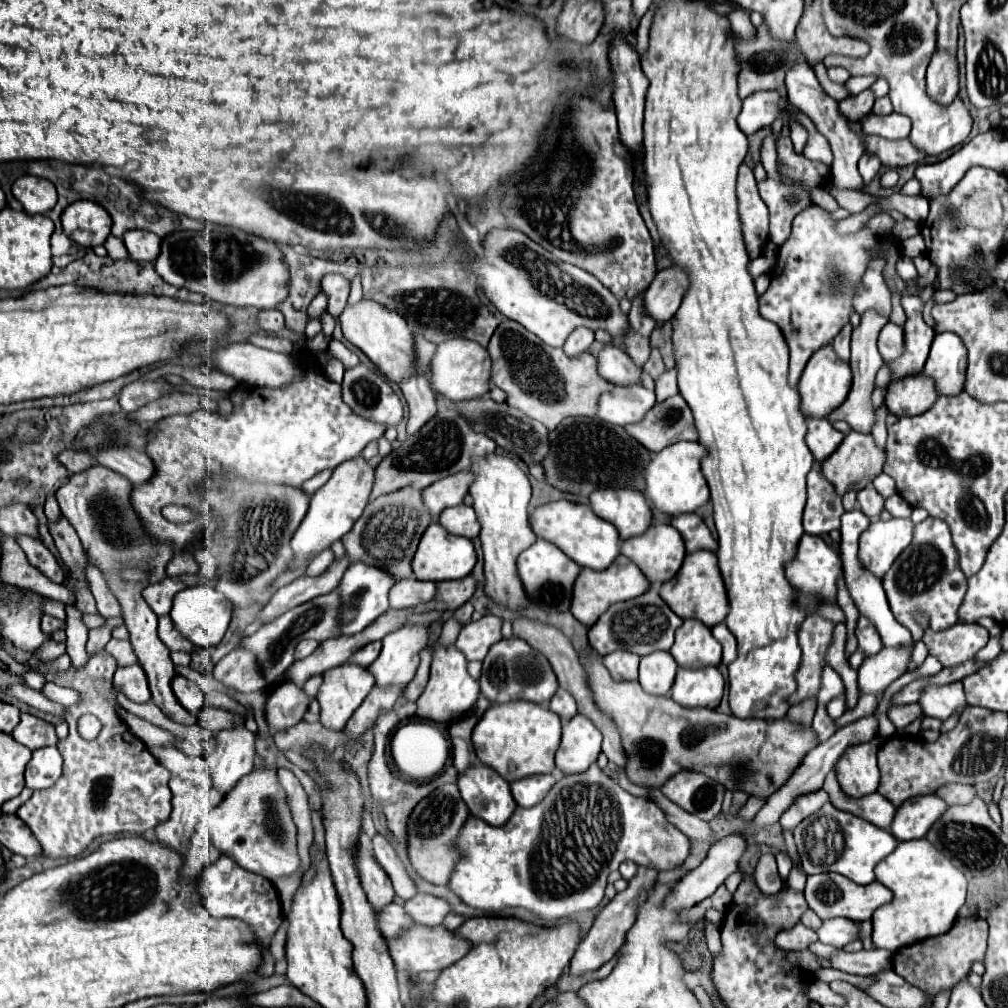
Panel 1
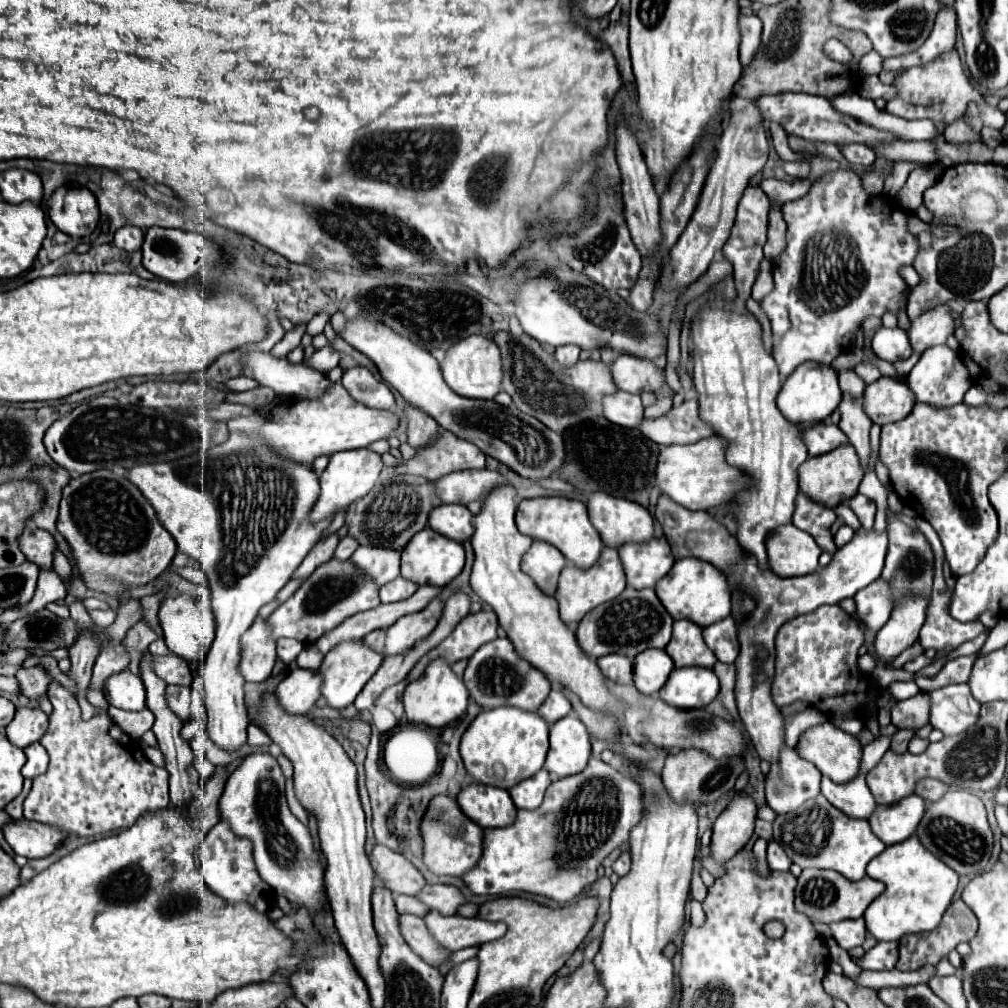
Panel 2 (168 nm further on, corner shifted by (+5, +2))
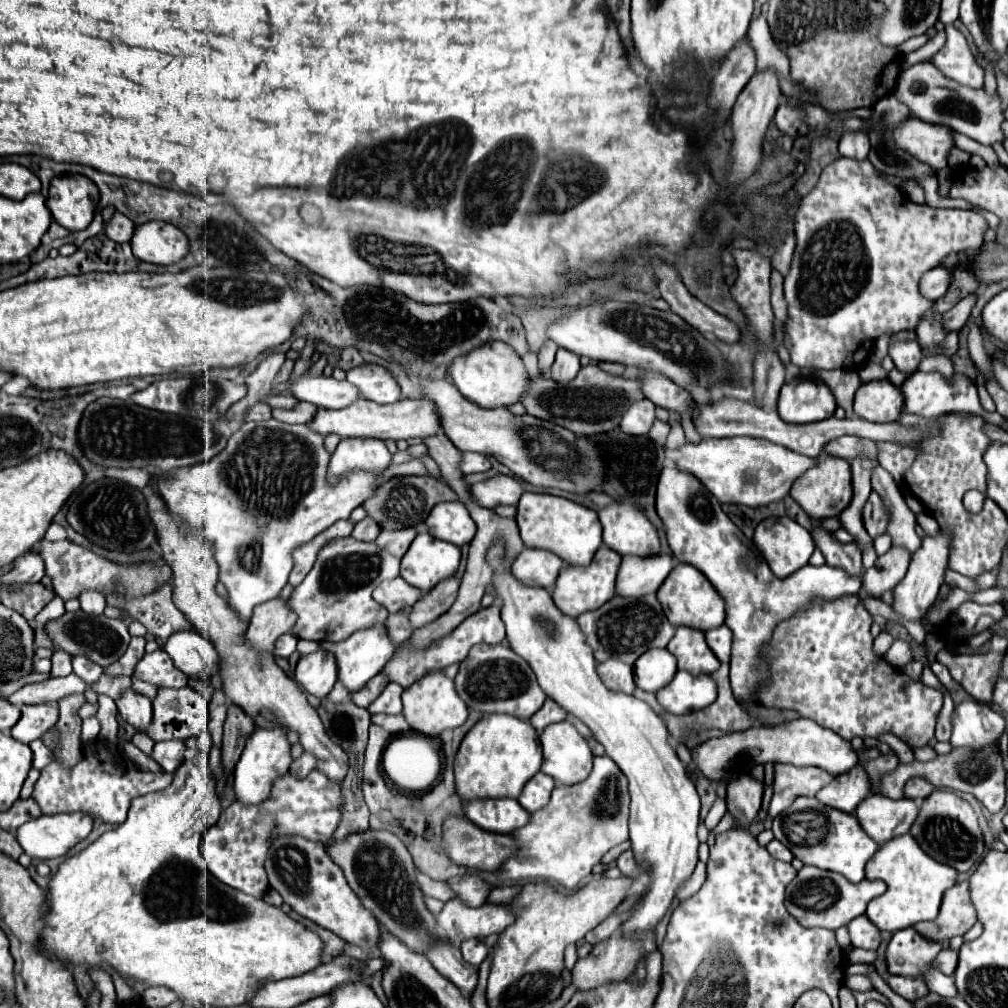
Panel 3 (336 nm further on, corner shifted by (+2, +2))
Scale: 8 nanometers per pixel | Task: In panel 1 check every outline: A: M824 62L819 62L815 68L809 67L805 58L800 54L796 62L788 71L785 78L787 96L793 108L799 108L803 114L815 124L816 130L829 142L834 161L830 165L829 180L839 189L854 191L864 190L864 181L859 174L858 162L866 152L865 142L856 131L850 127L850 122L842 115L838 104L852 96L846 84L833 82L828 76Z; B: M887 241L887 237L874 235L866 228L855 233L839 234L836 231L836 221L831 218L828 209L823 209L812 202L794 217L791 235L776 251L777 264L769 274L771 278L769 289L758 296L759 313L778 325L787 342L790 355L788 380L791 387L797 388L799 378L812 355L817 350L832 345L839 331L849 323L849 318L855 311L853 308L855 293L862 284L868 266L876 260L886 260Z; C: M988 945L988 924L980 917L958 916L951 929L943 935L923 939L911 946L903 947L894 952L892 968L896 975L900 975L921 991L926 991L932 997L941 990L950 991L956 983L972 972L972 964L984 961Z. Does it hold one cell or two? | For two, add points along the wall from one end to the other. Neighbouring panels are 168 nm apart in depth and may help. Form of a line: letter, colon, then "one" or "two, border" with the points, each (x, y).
A: two, border (814, 68), (814, 75), (818, 83), (837, 104)
B: one
C: one

